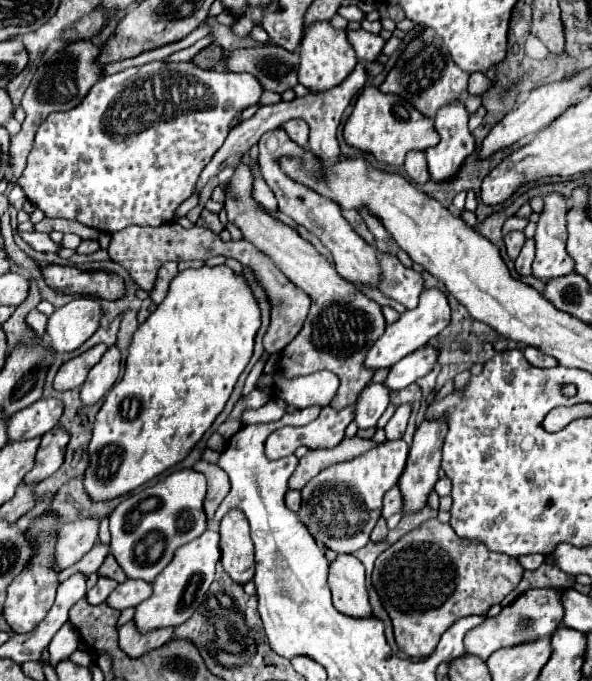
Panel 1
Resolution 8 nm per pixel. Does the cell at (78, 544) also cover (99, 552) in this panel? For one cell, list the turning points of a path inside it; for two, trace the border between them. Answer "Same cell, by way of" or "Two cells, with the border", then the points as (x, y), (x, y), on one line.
Two cells, with the border (59, 572), (80, 561), (98, 542)

